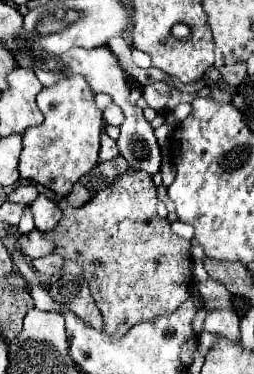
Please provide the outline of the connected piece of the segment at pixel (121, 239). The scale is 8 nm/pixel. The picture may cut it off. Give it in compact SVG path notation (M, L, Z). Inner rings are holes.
M128 169L118 181L86 205L62 211L62 223L50 231L56 253L84 265L84 279L102 311L104 331L120 337L132 325L172 313L190 297L190 243L170 231L170 221L158 215L158 197L144 171Z

